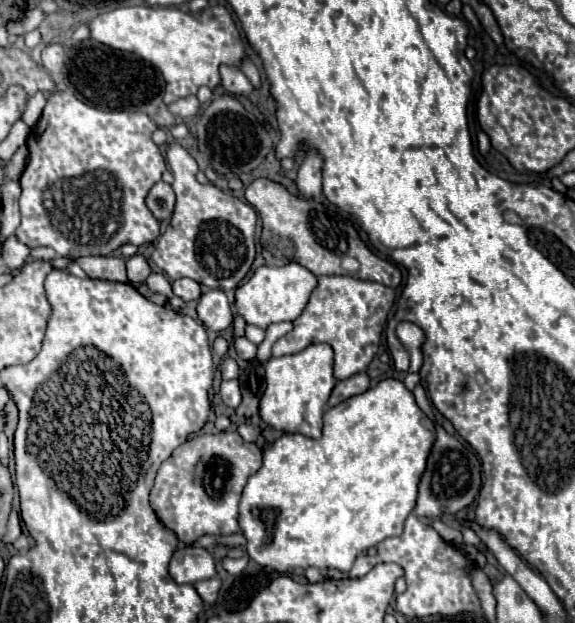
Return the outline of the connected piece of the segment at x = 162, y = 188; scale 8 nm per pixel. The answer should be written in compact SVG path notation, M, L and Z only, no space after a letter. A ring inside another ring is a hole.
M164 181L156 183L156 185L150 189L148 199L146 199L150 211L152 211L160 221L164 221L164 219L168 219L168 217L172 215L172 211L174 211L174 201L176 201L176 199L174 199L174 191L172 191L172 187L170 187L168 183L164 183Z

